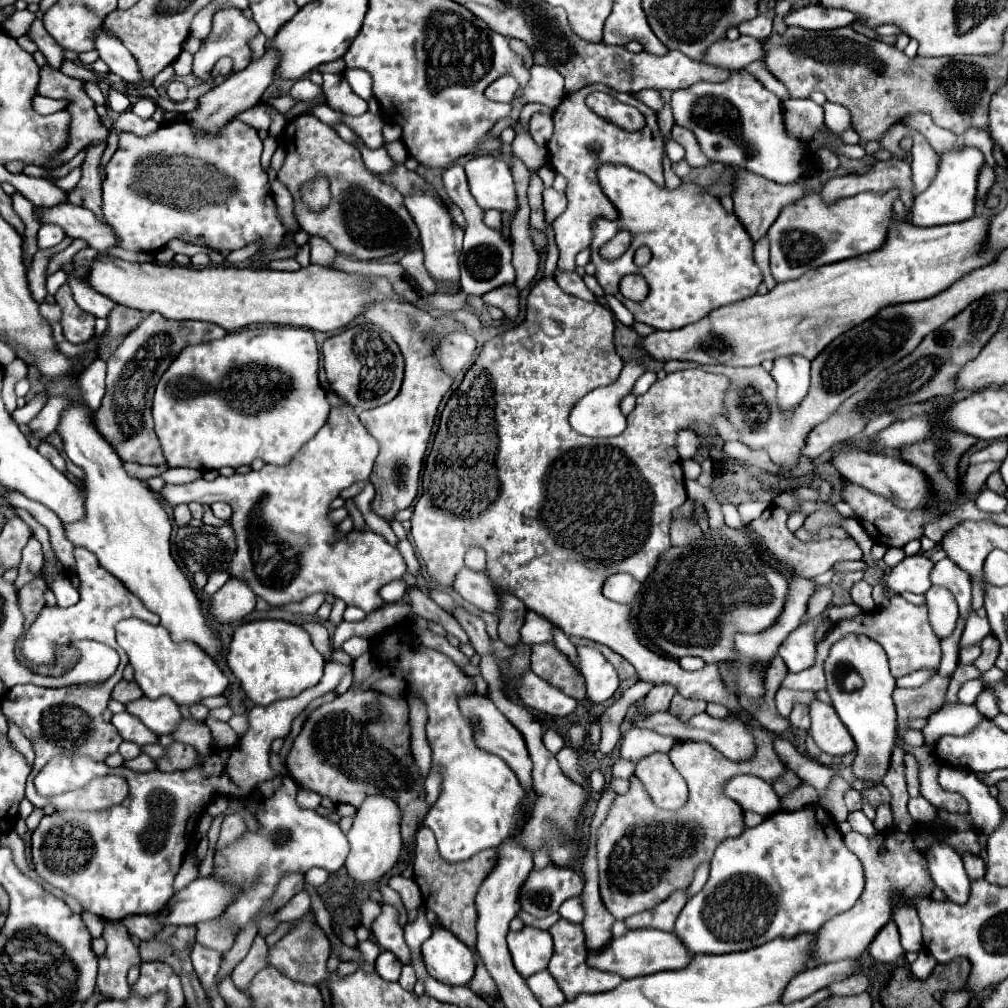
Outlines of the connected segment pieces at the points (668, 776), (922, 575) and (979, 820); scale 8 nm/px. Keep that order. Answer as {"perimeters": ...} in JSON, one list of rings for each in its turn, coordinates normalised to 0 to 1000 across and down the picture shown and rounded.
{"perimeters":[[[[658,746],[638,752],[630,762],[630,770],[640,778],[642,786],[656,802],[670,804],[682,794],[682,778]]],[[[908,550],[886,562],[882,567],[878,567],[878,583],[884,589],[896,589],[896,587],[906,587],[906,589],[918,589],[924,583],[922,567],[926,563],[926,558],[916,552]]],[[[936,760],[932,766],[932,778],[938,784],[951,786],[961,796],[961,808],[965,810],[967,821],[975,827],[981,827],[991,821],[995,813],[995,804],[989,794],[981,788],[979,780],[969,774],[969,770],[955,762]]]]}

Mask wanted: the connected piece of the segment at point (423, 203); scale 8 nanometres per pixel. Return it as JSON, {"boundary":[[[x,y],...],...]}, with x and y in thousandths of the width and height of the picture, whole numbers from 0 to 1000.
{"boundary":[[[412,190],[410,194],[402,196],[402,206],[406,208],[406,212],[410,214],[414,226],[416,226],[416,242],[422,250],[422,266],[428,272],[428,276],[441,284],[441,286],[457,286],[455,282],[455,250],[457,250],[457,242],[459,242],[459,230],[455,228],[455,224],[447,218],[443,206],[438,202],[438,198],[430,196],[428,192],[420,192],[420,190]]]}

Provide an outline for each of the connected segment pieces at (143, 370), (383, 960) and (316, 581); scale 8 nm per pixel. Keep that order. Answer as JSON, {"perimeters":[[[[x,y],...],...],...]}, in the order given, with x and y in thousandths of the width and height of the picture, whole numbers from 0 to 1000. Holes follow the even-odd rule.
{"perimeters":[[[[152,310],[142,315],[142,319],[122,335],[122,339],[112,347],[106,357],[106,391],[102,393],[99,404],[92,408],[92,421],[96,429],[114,444],[120,456],[160,462],[162,448],[158,444],[156,433],[152,429],[152,415],[150,415],[150,397],[154,383],[160,371],[168,365],[170,357],[186,343],[186,341],[199,341],[213,335],[221,335],[225,329],[215,321],[193,319],[193,317],[166,317],[158,310]],[[158,333],[164,333],[164,341]],[[114,397],[114,401],[112,401]]],[[[380,942],[378,948],[376,948],[374,954],[372,954],[372,964],[374,964],[380,972],[394,974],[396,968],[398,968],[398,956],[396,956],[396,952],[394,952],[388,944]]],[[[340,401],[334,405],[328,405],[322,423],[299,442],[299,446],[291,452],[291,456],[285,462],[267,462],[263,460],[259,466],[249,466],[247,470],[231,470],[227,474],[217,472],[213,476],[197,474],[188,480],[164,480],[160,486],[160,492],[176,502],[176,500],[211,500],[211,498],[225,498],[231,504],[229,512],[229,524],[233,526],[235,534],[235,546],[229,556],[227,567],[231,571],[237,571],[245,575],[249,585],[261,593],[269,601],[283,601],[289,597],[299,597],[301,593],[322,587],[336,591],[342,595],[344,601],[354,601],[362,609],[368,609],[382,601],[380,593],[376,591],[376,585],[386,579],[388,575],[400,573],[408,583],[414,579],[410,571],[404,569],[404,562],[400,558],[400,552],[394,544],[386,542],[380,532],[372,528],[348,528],[348,534],[336,534],[332,522],[326,520],[324,508],[330,494],[336,492],[336,488],[350,478],[362,478],[368,472],[372,452],[376,448],[376,440],[366,429],[360,425],[360,421],[354,415],[354,409],[350,403]]]]}

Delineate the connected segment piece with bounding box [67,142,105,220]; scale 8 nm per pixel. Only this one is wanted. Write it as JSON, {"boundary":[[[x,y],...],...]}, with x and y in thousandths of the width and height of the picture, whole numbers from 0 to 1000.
{"boundary":[[[90,143],[86,147],[86,155],[82,161],[82,175],[78,179],[78,183],[66,190],[66,200],[74,202],[74,204],[82,204],[88,206],[90,210],[94,210],[100,218],[100,210],[98,210],[98,202],[100,202],[100,179],[98,179],[98,157],[104,149],[104,143]]]}

